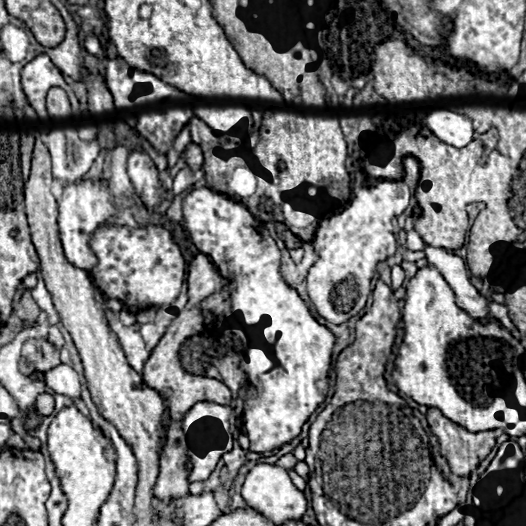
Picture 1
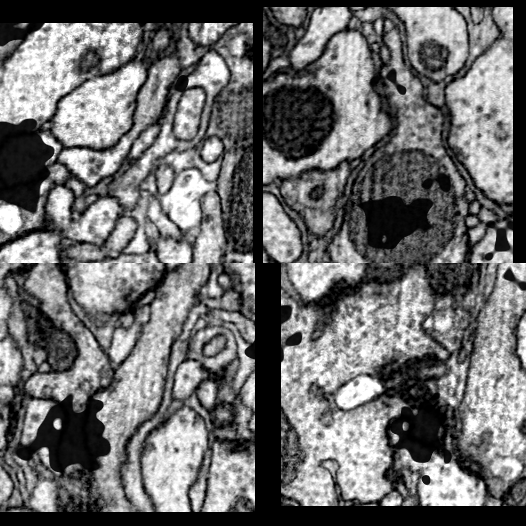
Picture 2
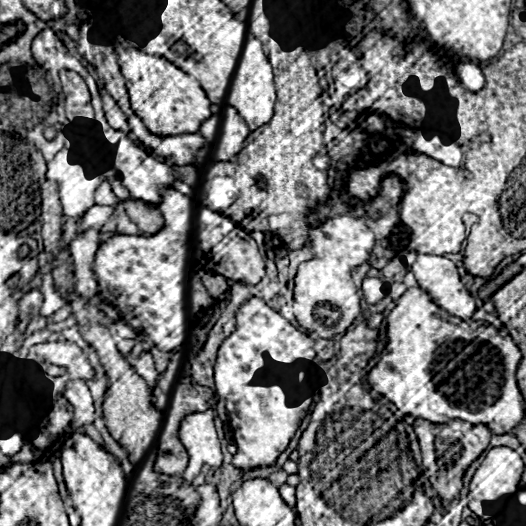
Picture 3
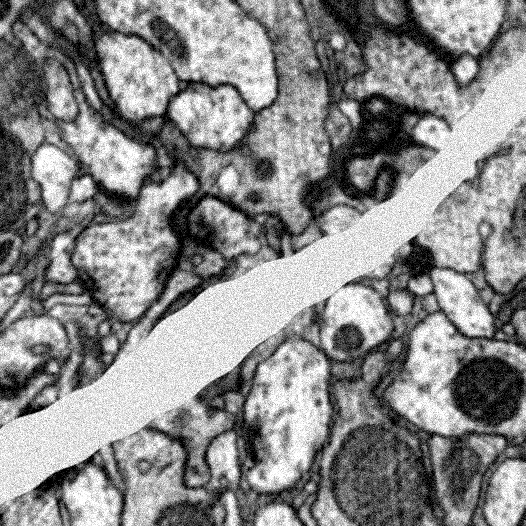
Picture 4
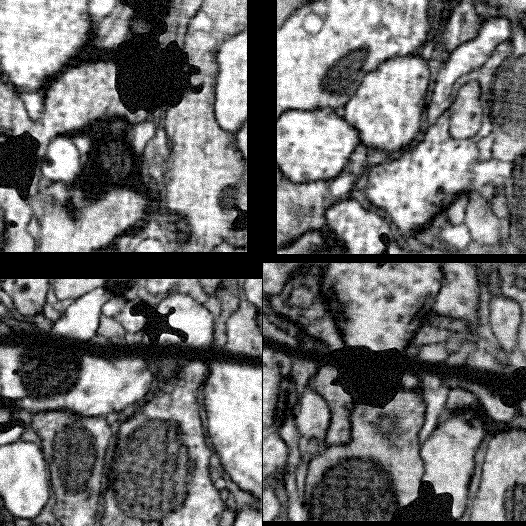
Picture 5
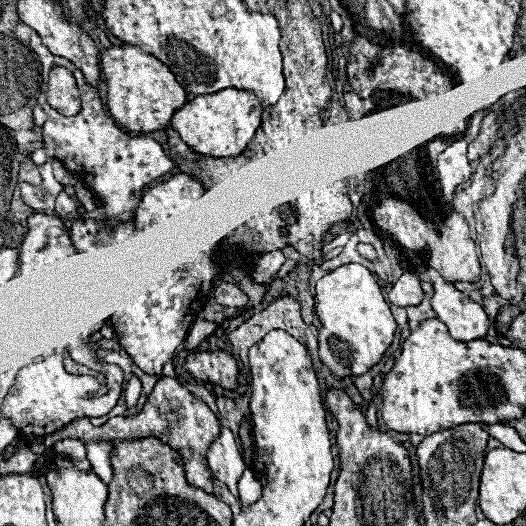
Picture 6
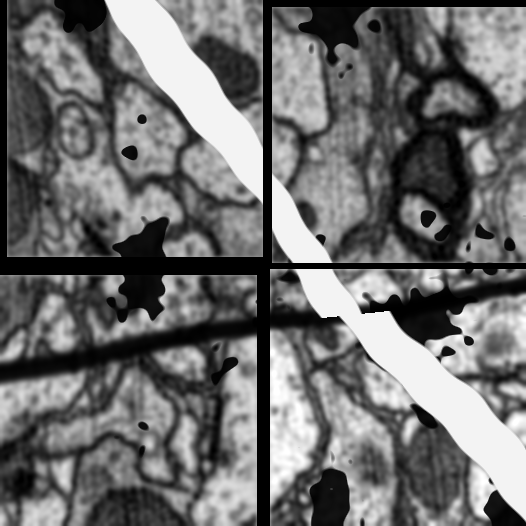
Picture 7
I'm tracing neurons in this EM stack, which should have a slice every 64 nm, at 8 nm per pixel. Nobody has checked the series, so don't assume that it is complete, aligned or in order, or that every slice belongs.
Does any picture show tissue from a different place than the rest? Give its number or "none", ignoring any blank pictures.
none

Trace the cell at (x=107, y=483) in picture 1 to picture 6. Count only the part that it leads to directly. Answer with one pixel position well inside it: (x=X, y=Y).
(x=78, y=495)

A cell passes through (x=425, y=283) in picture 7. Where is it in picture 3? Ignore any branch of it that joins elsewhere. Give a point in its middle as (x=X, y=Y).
(x=374, y=292)

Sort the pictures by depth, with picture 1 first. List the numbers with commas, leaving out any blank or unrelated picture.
1, 2, 3, 4, 5, 6, 7

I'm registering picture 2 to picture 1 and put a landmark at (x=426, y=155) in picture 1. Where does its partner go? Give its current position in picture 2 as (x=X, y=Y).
(x=379, y=418)

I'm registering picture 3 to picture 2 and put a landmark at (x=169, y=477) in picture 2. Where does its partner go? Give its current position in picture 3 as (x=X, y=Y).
(x=102, y=496)

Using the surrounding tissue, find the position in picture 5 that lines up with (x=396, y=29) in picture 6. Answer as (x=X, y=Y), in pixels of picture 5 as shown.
(x=101, y=50)

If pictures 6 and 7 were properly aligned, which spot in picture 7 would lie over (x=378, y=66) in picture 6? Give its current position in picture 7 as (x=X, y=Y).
(x=425, y=97)

